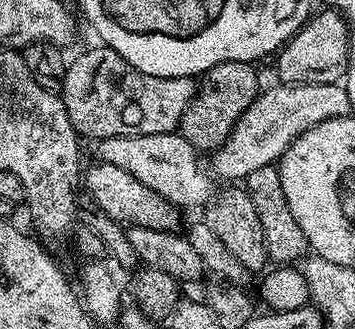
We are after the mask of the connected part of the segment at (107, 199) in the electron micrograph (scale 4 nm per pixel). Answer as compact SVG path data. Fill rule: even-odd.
M100 160L94 161L94 163L90 170L88 167L84 171L84 193L91 200L95 200L95 204L99 204L99 208L103 208L103 212L107 212L107 216L111 216L111 220L121 223L126 228L142 226L156 230L176 231L180 227L177 225L181 222L182 211L163 196L159 196L159 192L155 192L151 188L147 188L147 184L135 180L135 176L131 176L131 172L123 172L123 168L115 168L115 164Z

